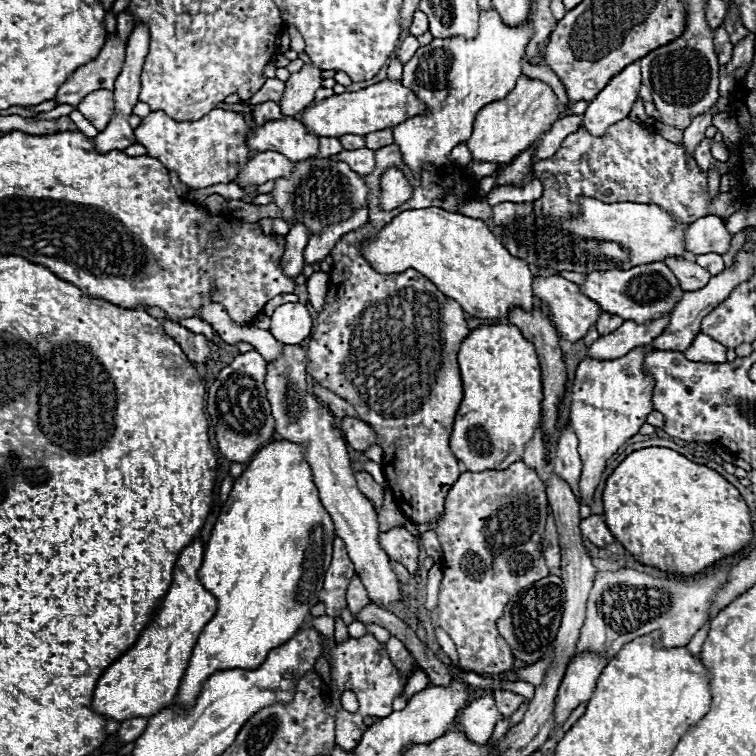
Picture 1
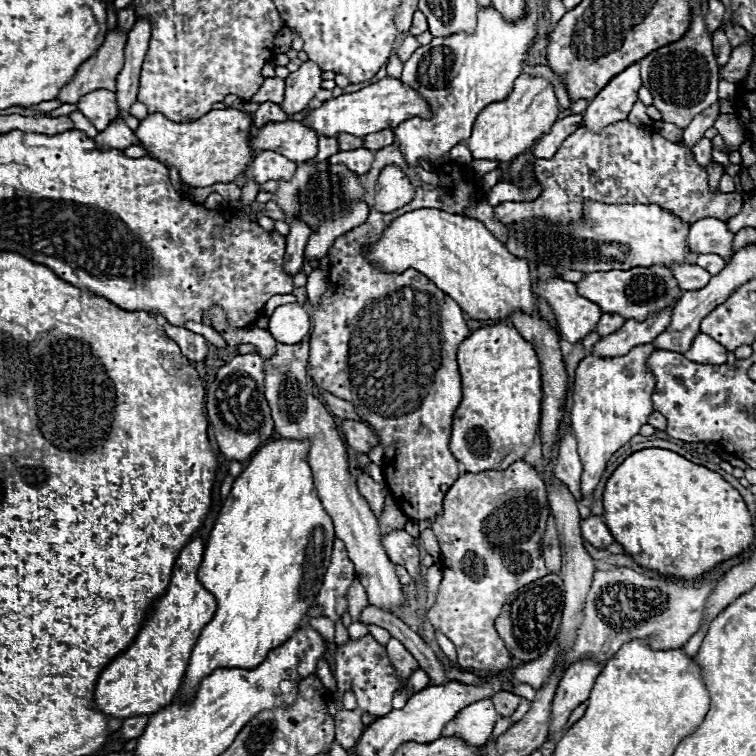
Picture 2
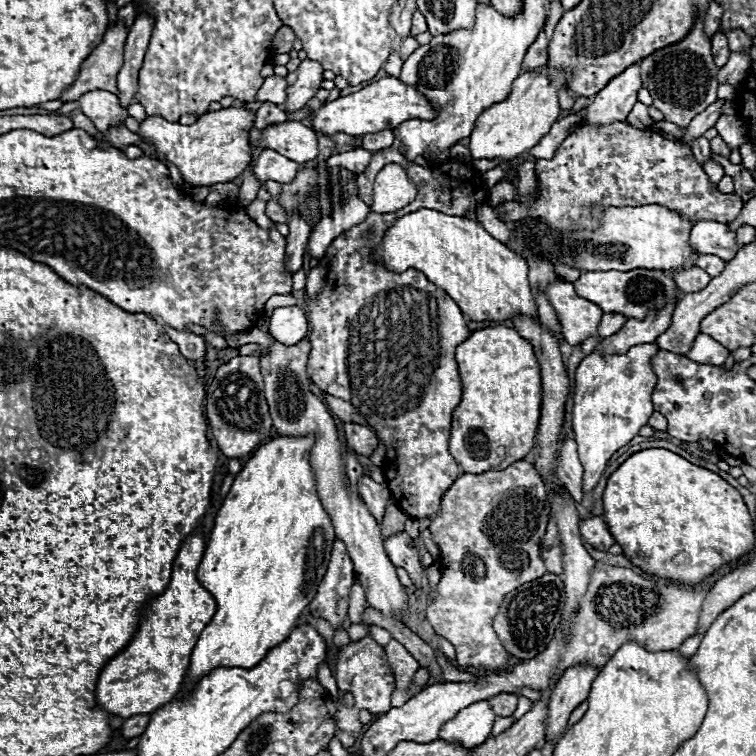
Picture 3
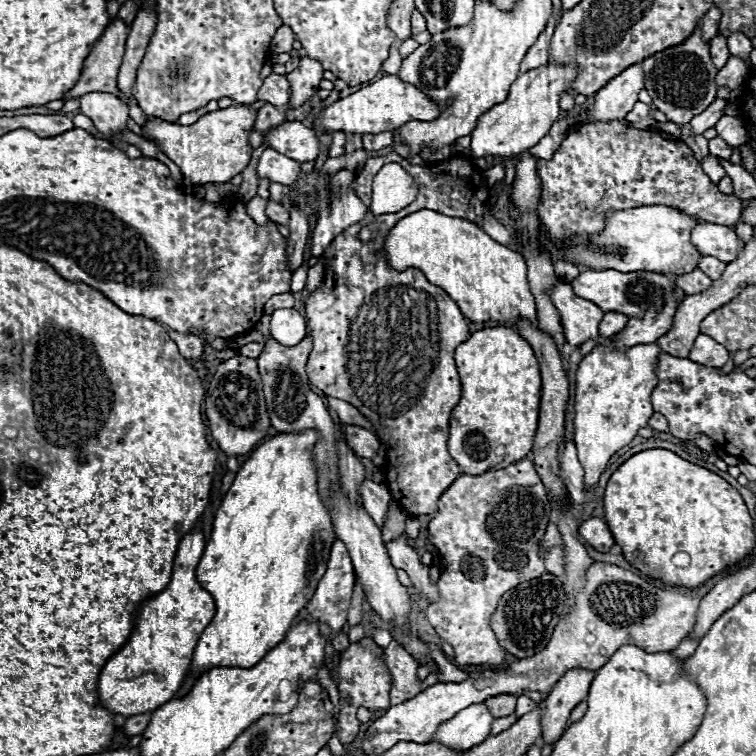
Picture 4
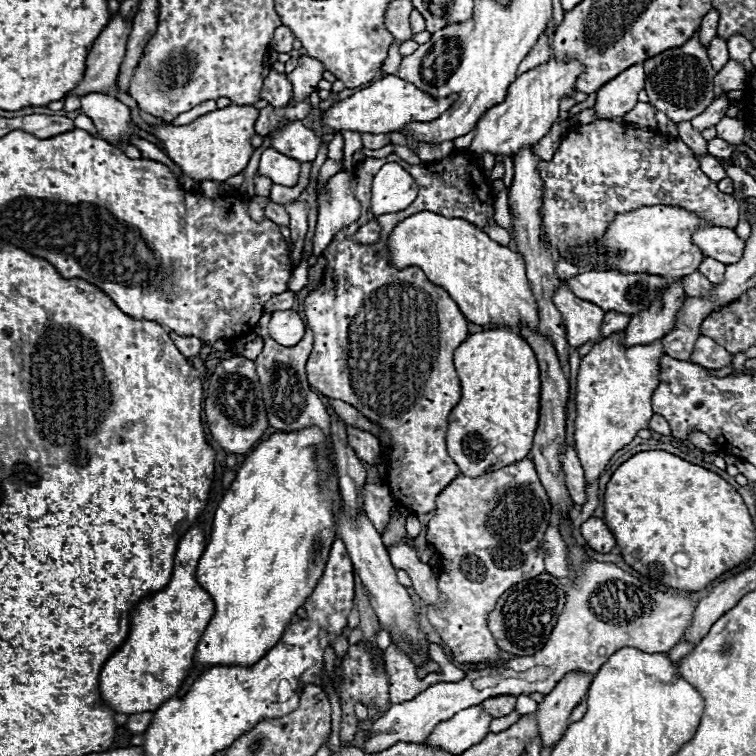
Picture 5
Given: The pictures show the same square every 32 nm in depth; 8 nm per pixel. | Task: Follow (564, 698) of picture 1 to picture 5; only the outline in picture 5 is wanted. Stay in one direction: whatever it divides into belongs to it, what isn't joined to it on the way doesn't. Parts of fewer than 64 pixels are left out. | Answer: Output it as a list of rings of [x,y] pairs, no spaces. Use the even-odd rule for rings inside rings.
[[[572,672],[564,676],[560,684],[556,684],[556,688],[544,698],[544,702],[538,704],[536,722],[538,722],[542,748],[554,748],[556,742],[564,736],[570,712],[586,696],[590,682],[592,676],[584,676],[582,672]]]

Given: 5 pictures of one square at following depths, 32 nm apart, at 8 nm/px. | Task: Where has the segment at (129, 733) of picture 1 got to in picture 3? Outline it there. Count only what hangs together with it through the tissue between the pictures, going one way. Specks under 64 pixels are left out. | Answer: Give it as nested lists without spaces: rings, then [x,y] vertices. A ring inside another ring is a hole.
[[[138,714],[138,716],[130,716],[124,720],[124,726],[122,726],[122,734],[126,738],[134,738],[134,736],[140,736],[146,726],[148,726],[148,720],[150,720],[150,714]]]

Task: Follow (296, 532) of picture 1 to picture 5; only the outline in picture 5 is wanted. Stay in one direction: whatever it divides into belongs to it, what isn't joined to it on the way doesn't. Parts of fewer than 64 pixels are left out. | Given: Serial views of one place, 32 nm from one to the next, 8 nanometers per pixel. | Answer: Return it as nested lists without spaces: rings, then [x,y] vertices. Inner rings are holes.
[[[310,426],[310,428],[302,428],[296,432],[274,432],[268,440],[260,442],[248,456],[246,460],[240,464],[238,472],[236,472],[236,480],[230,484],[230,488],[226,490],[226,494],[222,496],[216,514],[214,514],[214,524],[212,524],[212,534],[210,534],[210,542],[198,562],[196,568],[196,578],[200,582],[200,586],[212,596],[216,612],[208,624],[208,628],[204,630],[204,636],[198,644],[196,650],[196,664],[206,664],[206,666],[216,666],[216,664],[242,664],[242,666],[252,666],[256,664],[270,648],[274,648],[278,644],[278,640],[282,638],[284,628],[290,624],[292,614],[302,608],[302,604],[306,602],[306,598],[312,594],[312,588],[316,586],[316,580],[322,576],[324,566],[326,566],[326,558],[332,546],[332,540],[336,538],[336,512],[340,510],[340,490],[338,490],[338,478],[334,478],[332,474],[332,464],[328,462],[326,456],[322,456],[318,450],[326,446],[326,436],[318,426]]]

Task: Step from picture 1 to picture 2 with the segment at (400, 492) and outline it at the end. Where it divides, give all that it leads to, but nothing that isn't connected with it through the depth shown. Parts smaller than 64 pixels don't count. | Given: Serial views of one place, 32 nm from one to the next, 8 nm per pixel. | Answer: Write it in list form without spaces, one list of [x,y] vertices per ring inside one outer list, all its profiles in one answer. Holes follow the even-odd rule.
[[[388,146],[374,152],[374,162],[366,174],[360,176],[360,184],[364,188],[364,202],[374,204],[374,180],[380,170],[388,164],[398,164],[412,176],[412,184],[416,186],[416,196],[410,204],[394,210],[390,214],[382,214],[372,210],[368,220],[362,226],[342,234],[332,248],[328,250],[330,272],[328,272],[328,288],[320,298],[320,304],[312,308],[310,324],[310,360],[308,374],[314,384],[350,404],[358,410],[358,414],[376,430],[380,444],[386,448],[384,454],[384,476],[392,498],[402,508],[404,514],[412,520],[434,520],[438,512],[442,512],[442,500],[448,488],[460,476],[458,462],[448,450],[452,416],[462,400],[462,384],[456,364],[456,348],[462,340],[470,336],[470,328],[466,326],[464,314],[460,306],[446,296],[440,288],[436,288],[424,274],[416,270],[406,270],[404,274],[380,272],[374,264],[368,262],[366,250],[370,244],[376,244],[382,232],[390,226],[390,222],[406,212],[418,208],[436,208],[448,214],[464,214],[464,210],[476,202],[482,202],[486,192],[482,190],[480,176],[458,162],[444,162],[434,170],[412,168],[406,164],[398,146]]]

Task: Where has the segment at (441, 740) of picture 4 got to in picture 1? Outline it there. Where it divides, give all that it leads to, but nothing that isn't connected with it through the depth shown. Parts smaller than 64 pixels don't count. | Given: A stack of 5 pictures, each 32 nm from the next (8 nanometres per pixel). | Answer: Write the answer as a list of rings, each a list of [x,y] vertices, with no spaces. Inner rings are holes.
[[[488,694],[488,696],[482,696],[480,700],[474,700],[472,704],[468,704],[464,708],[460,720],[452,722],[446,732],[460,730],[470,742],[486,744],[500,718],[502,716],[500,716],[500,712],[496,712],[496,704],[492,700],[492,694]]]

